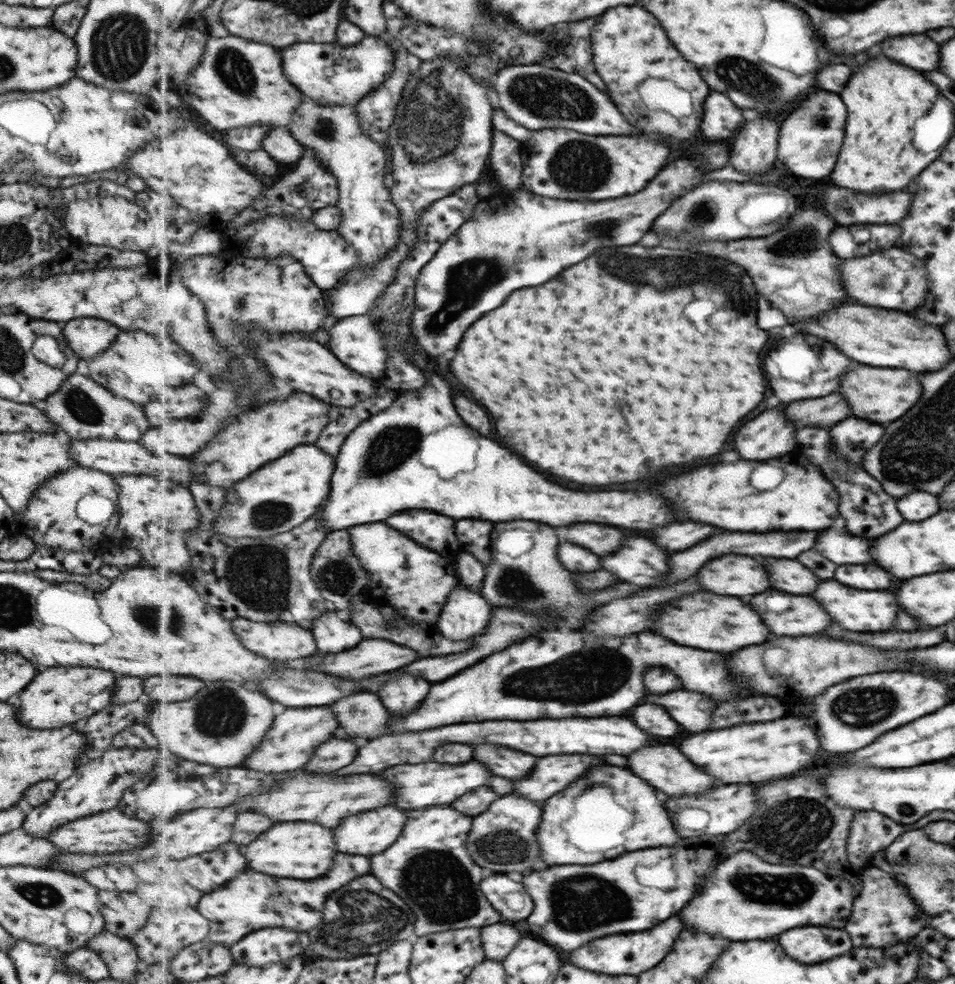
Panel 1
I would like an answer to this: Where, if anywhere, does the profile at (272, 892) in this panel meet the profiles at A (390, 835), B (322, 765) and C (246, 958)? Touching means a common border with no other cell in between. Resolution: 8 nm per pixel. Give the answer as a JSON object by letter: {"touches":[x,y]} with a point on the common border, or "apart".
{"A":{"touches":[354,854]},"B":"apart","C":{"touches":[264,928]}}

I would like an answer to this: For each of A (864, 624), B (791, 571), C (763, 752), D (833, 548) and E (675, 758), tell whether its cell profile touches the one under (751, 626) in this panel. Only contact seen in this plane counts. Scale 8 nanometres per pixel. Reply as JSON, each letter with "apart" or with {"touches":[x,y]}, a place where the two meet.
{"A":"apart","B":"apart","C":"apart","D":"apart","E":"apart"}

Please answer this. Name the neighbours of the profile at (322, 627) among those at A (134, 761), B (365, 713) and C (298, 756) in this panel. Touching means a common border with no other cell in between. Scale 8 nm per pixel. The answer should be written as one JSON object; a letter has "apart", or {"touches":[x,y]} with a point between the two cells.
{"A":"apart","B":"apart","C":"apart"}

